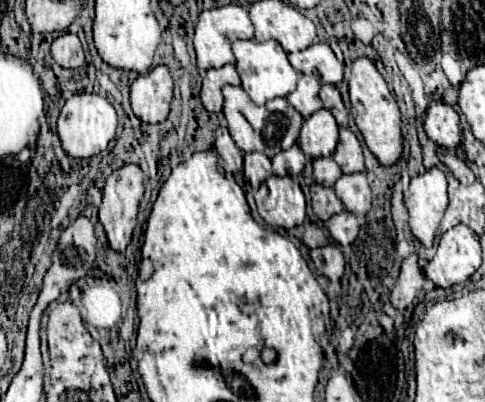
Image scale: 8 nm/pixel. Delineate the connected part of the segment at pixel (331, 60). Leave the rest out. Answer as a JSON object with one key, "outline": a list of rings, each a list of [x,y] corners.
{"outline":[[[324,42],[312,44],[302,52],[288,54],[288,60],[302,74],[318,74],[322,84],[338,84],[342,80],[342,64]]]}

